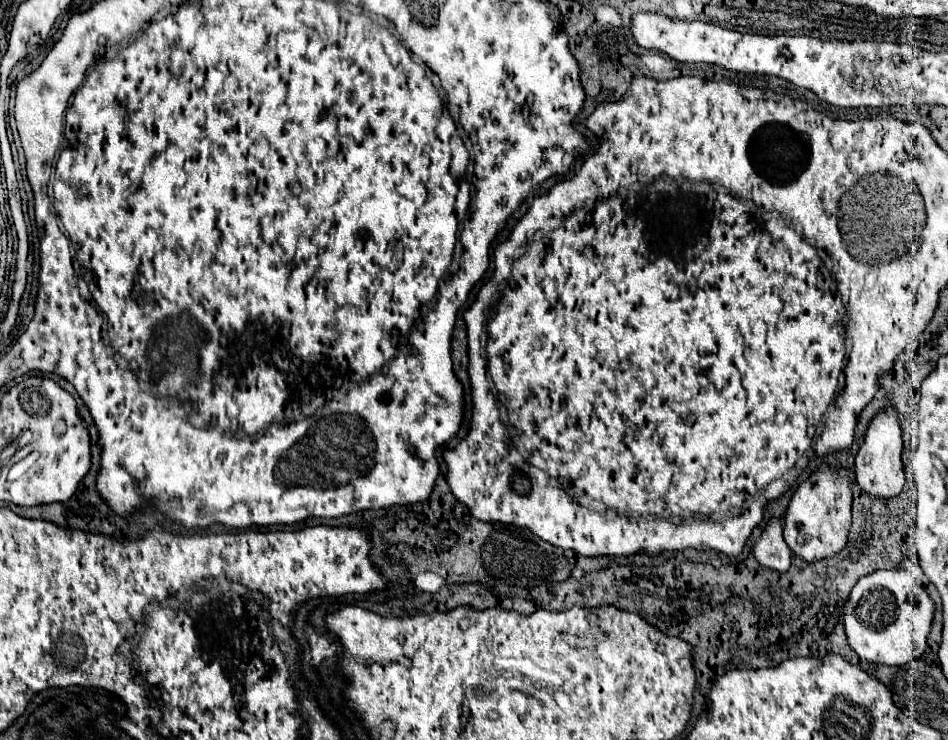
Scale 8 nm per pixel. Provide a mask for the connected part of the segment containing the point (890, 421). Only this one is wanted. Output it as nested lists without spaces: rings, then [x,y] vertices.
[[[889,407],[871,421],[865,433],[865,441],[855,455],[855,483],[863,489],[863,493],[875,499],[891,499],[903,491],[907,475],[901,461],[901,451],[903,451],[903,439],[901,439],[899,419],[895,409]]]

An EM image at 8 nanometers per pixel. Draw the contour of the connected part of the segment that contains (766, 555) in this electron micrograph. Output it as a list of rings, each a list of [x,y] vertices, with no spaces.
[[[773,519],[773,525],[767,527],[753,545],[753,557],[761,567],[767,567],[777,573],[785,573],[791,565],[791,549],[783,539],[783,525],[779,519]]]

